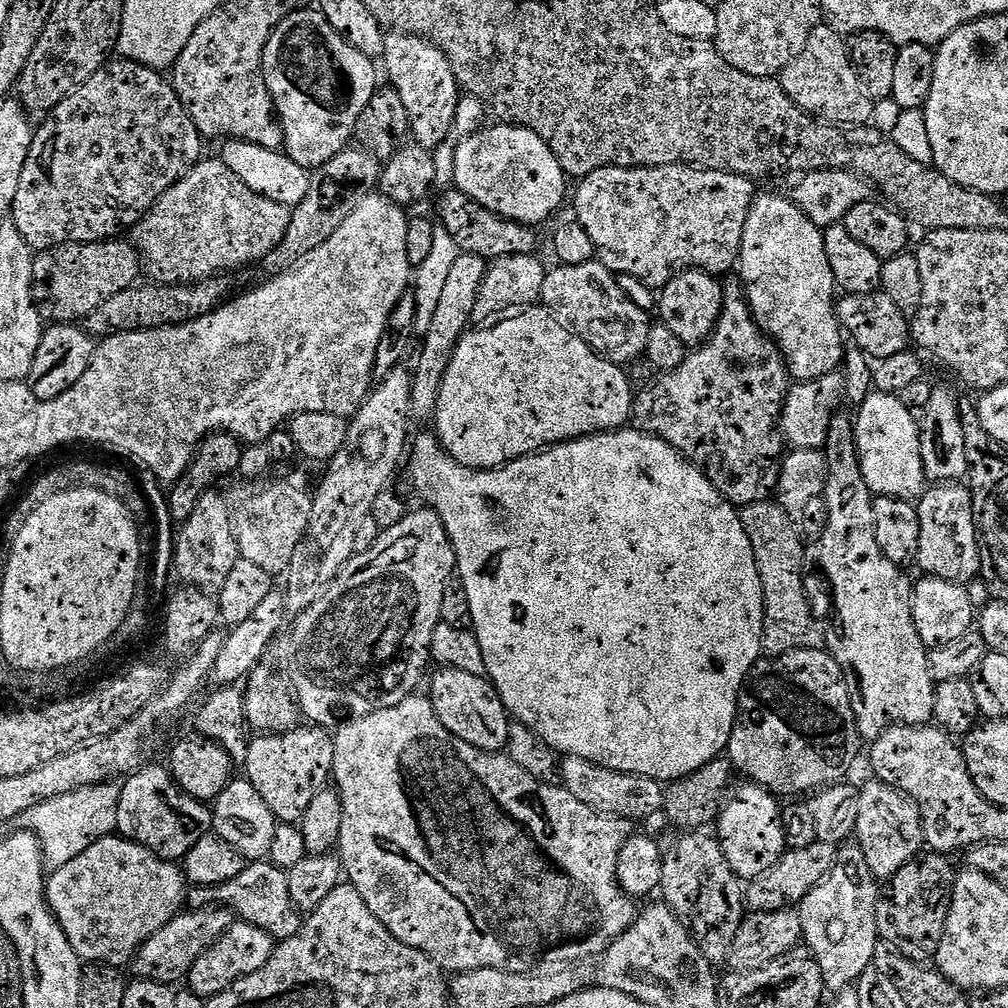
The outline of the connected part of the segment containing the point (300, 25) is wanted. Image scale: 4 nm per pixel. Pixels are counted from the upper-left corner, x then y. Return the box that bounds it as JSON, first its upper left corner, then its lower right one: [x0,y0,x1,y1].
[264,7,378,170]

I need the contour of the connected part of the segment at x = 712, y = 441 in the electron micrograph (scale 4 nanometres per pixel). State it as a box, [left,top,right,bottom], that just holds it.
[631,278,790,506]

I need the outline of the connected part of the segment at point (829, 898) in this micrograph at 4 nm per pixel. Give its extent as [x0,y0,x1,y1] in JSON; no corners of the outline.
[798,842,882,989]

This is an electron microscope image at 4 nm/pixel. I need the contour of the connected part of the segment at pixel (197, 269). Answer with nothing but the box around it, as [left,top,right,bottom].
[134,158,291,284]

